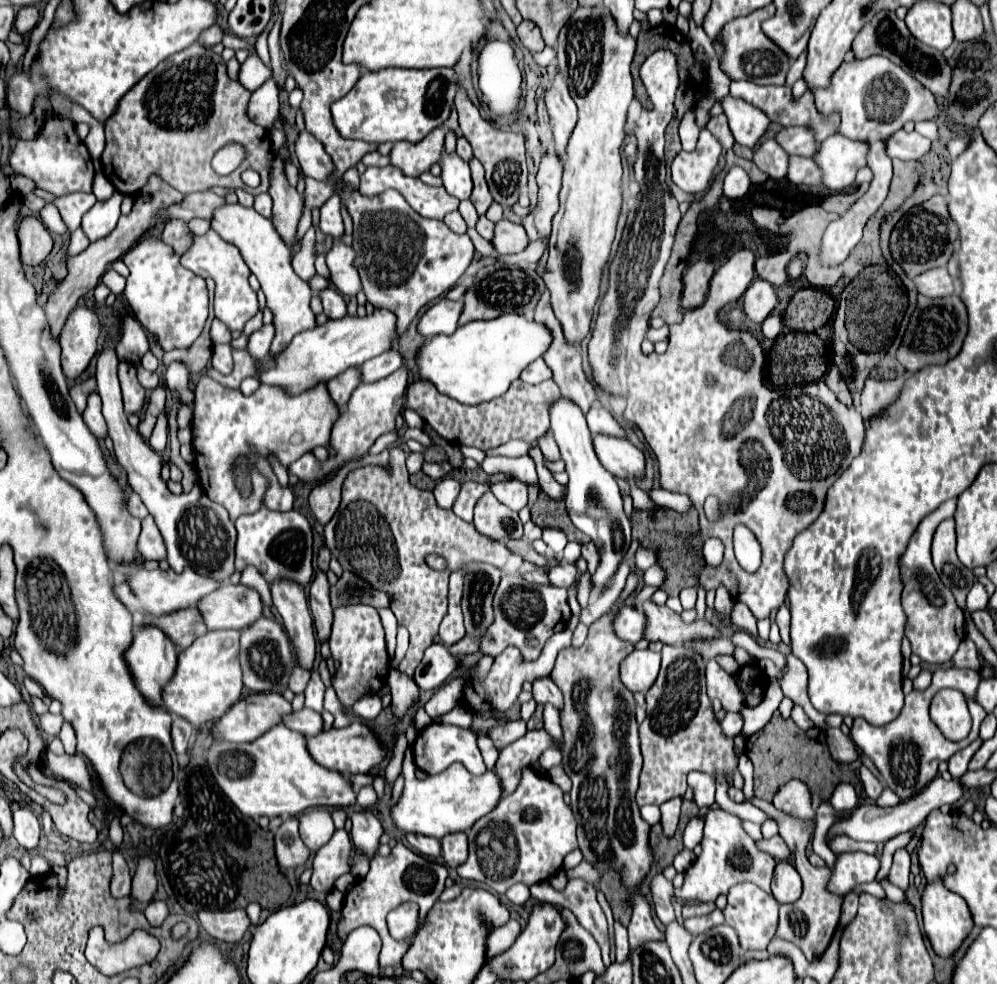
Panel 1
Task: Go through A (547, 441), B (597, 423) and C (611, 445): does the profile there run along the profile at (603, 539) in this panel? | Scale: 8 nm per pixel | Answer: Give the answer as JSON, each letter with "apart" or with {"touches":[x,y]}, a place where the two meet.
{"A":{"touches":[556,443]},"B":{"touches":[587,426]},"C":{"touches":[599,459]}}

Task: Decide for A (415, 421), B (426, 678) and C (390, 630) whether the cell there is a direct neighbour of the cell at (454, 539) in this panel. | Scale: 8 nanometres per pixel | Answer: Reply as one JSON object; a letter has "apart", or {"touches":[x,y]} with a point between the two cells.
{"A":"apart","B":{"touches":[421,659]},"C":{"touches":[393,613]}}

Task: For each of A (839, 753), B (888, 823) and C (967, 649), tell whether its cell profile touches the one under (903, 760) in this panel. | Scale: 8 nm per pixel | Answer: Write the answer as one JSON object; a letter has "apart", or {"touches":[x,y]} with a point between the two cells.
{"A":{"touches":[854,743]},"B":{"touches":[919,791]},"C":{"touches":[964,667]}}

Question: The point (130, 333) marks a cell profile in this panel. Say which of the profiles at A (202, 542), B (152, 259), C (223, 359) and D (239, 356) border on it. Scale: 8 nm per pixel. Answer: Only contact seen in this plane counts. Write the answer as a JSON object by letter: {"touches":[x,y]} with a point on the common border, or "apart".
{"A":{"touches":[116,351]},"B":{"touches":[142,326]},"C":"apart","D":"apart"}

